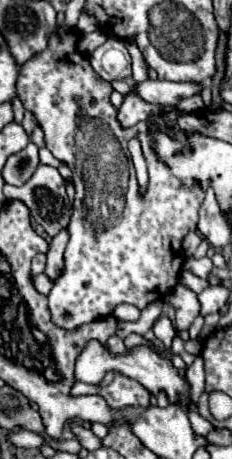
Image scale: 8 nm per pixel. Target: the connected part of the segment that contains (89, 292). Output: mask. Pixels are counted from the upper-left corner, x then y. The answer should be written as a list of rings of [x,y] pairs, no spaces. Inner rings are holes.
[[[58,28],[50,40],[48,40],[48,48],[34,56],[32,60],[28,60],[22,68],[20,68],[20,76],[18,76],[18,82],[16,82],[16,94],[18,98],[22,100],[24,108],[30,110],[36,120],[40,122],[40,126],[44,128],[44,136],[46,136],[46,148],[62,162],[66,162],[72,170],[72,182],[74,182],[74,188],[76,188],[76,196],[74,196],[74,202],[72,202],[72,208],[74,208],[74,214],[72,214],[72,220],[70,220],[70,226],[68,226],[68,234],[70,234],[70,240],[68,240],[68,246],[66,246],[66,252],[64,252],[64,272],[62,276],[58,276],[54,280],[54,286],[48,294],[48,308],[52,312],[52,320],[54,324],[58,324],[58,328],[66,328],[66,330],[76,330],[80,328],[82,324],[90,324],[94,320],[102,320],[106,316],[110,316],[114,312],[114,308],[122,302],[126,304],[132,304],[140,310],[144,310],[148,304],[156,302],[156,300],[162,300],[176,284],[178,284],[178,276],[180,276],[180,270],[182,270],[182,264],[184,264],[184,256],[182,256],[182,238],[190,232],[190,230],[196,230],[196,222],[198,222],[198,208],[204,200],[204,192],[200,190],[200,186],[196,182],[190,182],[190,184],[182,184],[180,180],[172,178],[166,174],[166,166],[164,164],[158,164],[155,160],[151,158],[156,158],[154,154],[152,140],[148,134],[148,126],[146,122],[140,122],[132,128],[120,128],[118,120],[116,120],[116,108],[110,104],[110,92],[112,92],[112,86],[102,80],[92,68],[90,68],[90,62],[86,60],[84,54],[78,52],[78,34],[72,30],[72,32],[66,32],[62,28]],[[132,138],[138,138],[141,143],[141,148],[143,155],[148,163],[152,163],[154,168],[150,168],[150,188],[146,192],[144,198],[138,196],[138,184],[136,184],[136,176],[134,176],[134,168],[132,168],[132,160],[130,160],[130,152],[128,152],[128,140]],[[64,312],[70,314],[70,318],[64,318]]]

